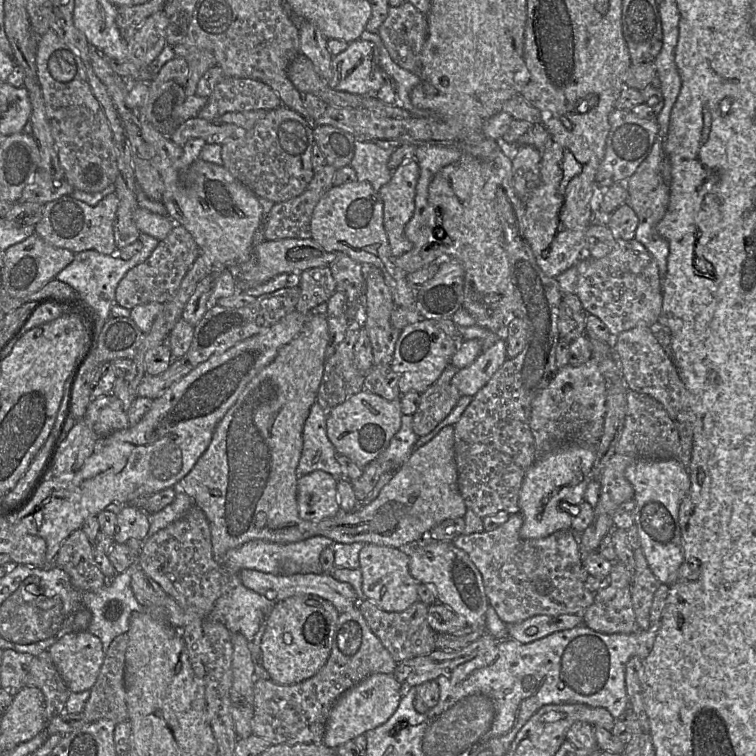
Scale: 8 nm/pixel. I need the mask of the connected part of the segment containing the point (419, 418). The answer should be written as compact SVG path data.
M450 383L433 384L421 394L421 402L413 414L413 431L418 436L429 434L456 406L461 394Z

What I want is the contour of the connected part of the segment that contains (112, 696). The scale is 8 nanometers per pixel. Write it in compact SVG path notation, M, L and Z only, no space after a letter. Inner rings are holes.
M118 635L110 643L97 680L82 711L85 719L95 722L107 719L114 724L128 720L124 688L125 652L128 635Z

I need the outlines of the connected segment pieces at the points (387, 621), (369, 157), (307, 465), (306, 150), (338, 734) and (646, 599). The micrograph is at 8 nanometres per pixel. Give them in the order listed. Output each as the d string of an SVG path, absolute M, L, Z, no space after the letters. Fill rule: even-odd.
M365 599L358 602L358 608L372 633L381 641L396 663L427 655L436 650L435 637L437 633L427 621L428 604L418 600L404 611L387 612Z
M355 139L354 156L349 166L355 170L356 181L368 182L376 192L379 191L392 176L387 163L394 149Z
M317 401L310 408L302 438L303 448L296 468L298 477L315 470L322 470L336 478L343 477L336 450L327 436L327 411Z
M284 105L269 110L244 136L222 144L222 165L258 197L274 203L295 198L313 178L313 127L310 119L305 119Z
M376 673L344 692L331 708L322 743L336 749L384 722L399 705L404 687L393 674Z
M640 547L633 551L635 559L635 575L631 586L631 597L636 622L640 630L647 630L650 625L650 609L654 594L661 582L651 571Z

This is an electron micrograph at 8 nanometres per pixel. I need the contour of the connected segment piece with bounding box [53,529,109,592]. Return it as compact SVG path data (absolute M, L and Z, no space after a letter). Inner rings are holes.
M81 529L63 541L53 565L64 570L80 591L98 591L109 583L95 561L93 542Z

